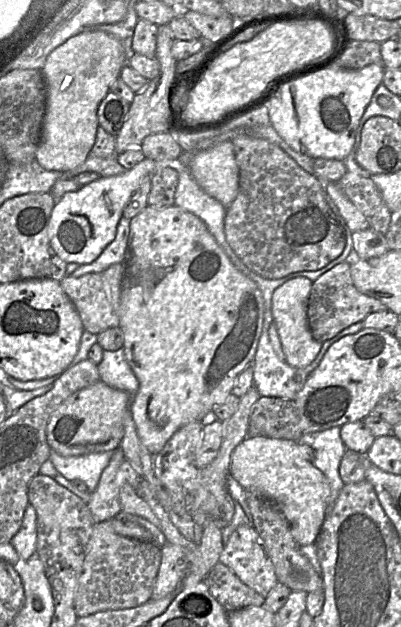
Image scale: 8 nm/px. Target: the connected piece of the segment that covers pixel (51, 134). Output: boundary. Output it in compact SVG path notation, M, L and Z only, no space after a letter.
M103 31L77 34L55 48L41 69L46 88L46 108L41 140L35 160L50 171L69 171L88 157L96 138L97 109L110 91L111 83L120 78L128 54L122 43Z

